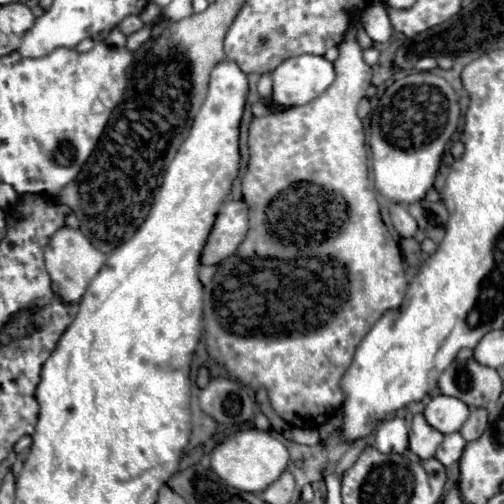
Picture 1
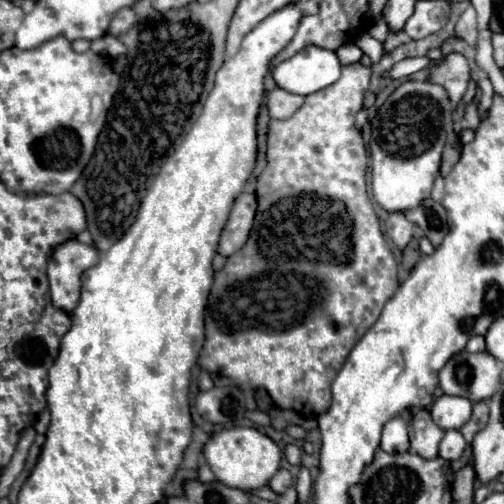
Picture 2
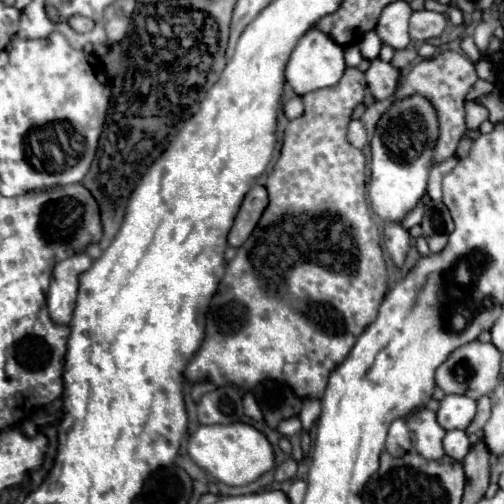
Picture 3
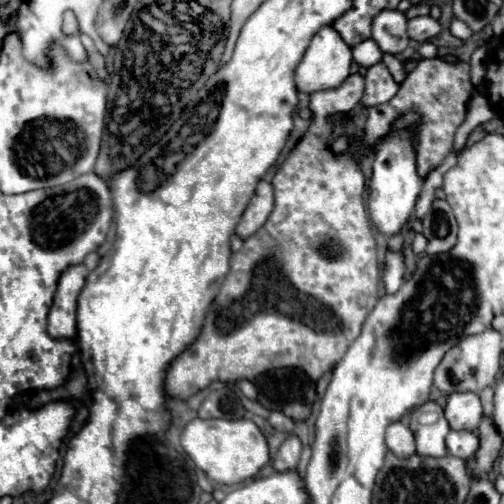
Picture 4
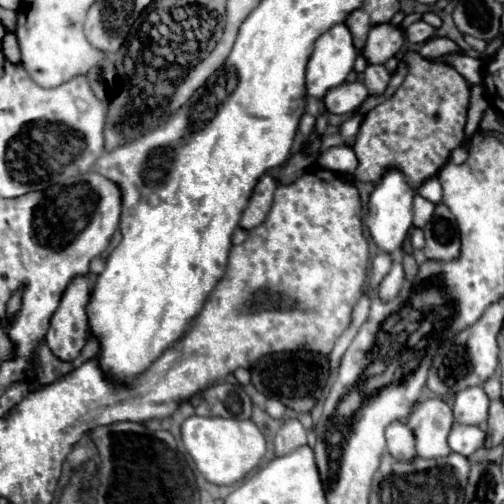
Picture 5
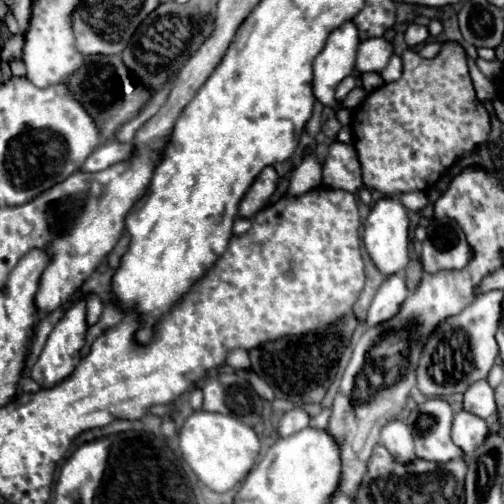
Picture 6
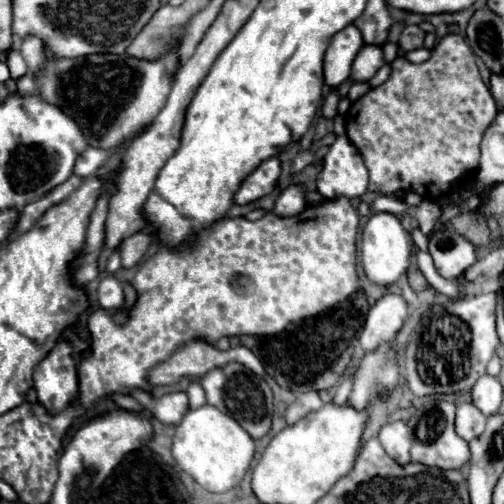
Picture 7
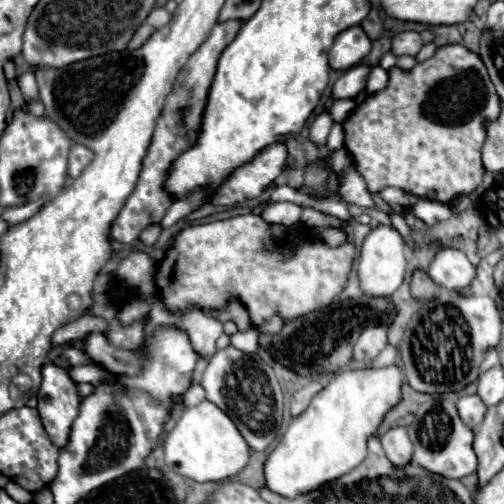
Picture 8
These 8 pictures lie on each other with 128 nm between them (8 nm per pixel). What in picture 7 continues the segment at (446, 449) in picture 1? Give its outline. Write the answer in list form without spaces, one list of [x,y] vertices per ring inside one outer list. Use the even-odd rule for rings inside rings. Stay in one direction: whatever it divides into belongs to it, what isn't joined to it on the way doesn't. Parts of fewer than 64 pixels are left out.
[[[470,402],[458,404],[456,408],[456,432],[466,442],[478,438],[486,428],[486,416]]]

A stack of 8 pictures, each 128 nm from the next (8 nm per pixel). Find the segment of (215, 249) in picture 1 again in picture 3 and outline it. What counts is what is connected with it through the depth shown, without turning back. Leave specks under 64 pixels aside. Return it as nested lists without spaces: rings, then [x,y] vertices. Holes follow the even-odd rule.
[[[252,186],[250,192],[246,194],[238,214],[236,214],[234,226],[232,226],[230,234],[228,234],[228,246],[240,248],[246,242],[246,238],[252,234],[254,226],[258,224],[266,204],[268,204],[266,188],[264,186]]]

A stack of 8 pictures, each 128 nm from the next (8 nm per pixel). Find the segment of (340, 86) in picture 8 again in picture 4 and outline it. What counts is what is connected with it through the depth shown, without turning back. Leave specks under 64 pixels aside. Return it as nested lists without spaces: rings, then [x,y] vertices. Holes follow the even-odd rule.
[[[384,10],[372,20],[372,38],[382,52],[400,54],[406,50],[410,38],[406,32],[406,16],[400,10]]]

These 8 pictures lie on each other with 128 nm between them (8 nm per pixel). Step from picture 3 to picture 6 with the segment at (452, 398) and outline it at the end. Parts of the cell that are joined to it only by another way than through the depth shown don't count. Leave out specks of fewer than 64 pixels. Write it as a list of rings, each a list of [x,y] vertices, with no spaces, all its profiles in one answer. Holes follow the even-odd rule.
[[[478,380],[468,392],[464,392],[464,410],[480,418],[488,418],[496,412],[494,390],[486,380]]]

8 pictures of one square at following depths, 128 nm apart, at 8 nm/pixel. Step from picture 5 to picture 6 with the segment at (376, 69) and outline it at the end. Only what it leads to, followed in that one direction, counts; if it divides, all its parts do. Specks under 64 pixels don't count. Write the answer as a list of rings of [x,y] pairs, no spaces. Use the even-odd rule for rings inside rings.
[[[366,72],[366,74],[362,74],[362,86],[364,86],[366,92],[378,90],[382,84],[384,84],[384,80],[382,80],[380,74],[376,74],[376,72]]]

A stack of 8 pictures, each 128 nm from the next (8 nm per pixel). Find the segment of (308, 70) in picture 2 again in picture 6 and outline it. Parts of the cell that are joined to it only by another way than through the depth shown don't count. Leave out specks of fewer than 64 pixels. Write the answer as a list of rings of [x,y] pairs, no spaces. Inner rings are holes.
[[[344,22],[328,36],[322,52],[314,60],[312,90],[314,90],[314,98],[320,104],[338,110],[334,92],[336,86],[354,72],[358,44],[360,44],[358,30],[352,22]]]

